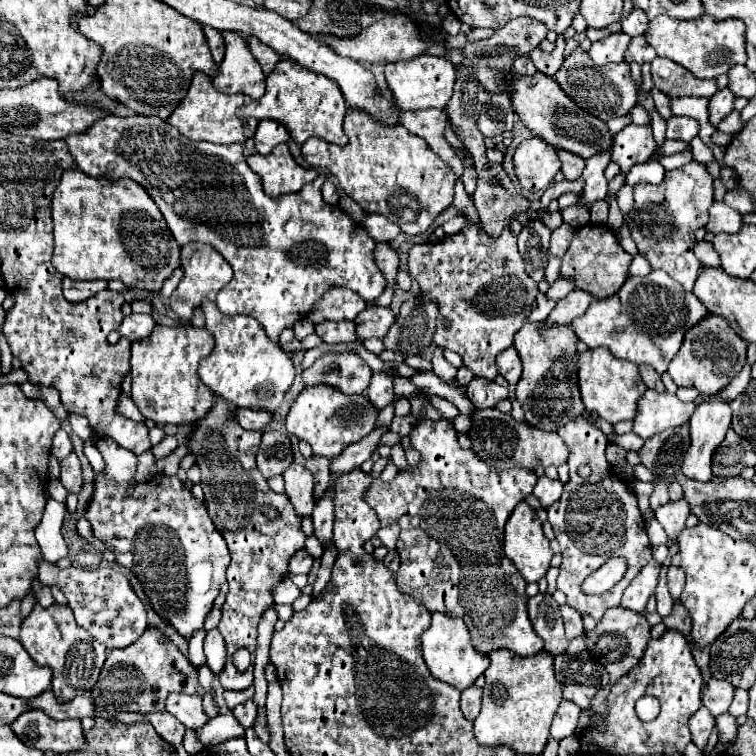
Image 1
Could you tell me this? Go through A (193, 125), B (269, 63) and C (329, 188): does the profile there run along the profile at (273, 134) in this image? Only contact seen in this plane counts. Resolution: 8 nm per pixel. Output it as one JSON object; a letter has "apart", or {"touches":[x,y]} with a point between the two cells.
{"A":{"touches":[255,129]},"B":"apart","C":"apart"}

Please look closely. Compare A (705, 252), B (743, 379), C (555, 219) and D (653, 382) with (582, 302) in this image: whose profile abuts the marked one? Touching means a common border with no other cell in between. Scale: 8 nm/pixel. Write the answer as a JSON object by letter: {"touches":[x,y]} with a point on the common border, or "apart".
{"A":"apart","B":"apart","C":"apart","D":"apart"}

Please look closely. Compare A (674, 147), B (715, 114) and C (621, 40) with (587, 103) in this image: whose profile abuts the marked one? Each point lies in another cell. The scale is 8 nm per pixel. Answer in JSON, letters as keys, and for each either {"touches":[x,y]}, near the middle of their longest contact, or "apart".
{"A":"apart","B":"apart","C":{"touches":[601,65]}}

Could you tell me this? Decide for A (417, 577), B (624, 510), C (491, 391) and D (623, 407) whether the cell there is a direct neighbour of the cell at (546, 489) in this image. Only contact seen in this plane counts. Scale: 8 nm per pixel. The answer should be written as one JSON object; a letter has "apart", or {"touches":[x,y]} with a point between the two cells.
{"A":{"touches":[534,485]},"B":{"touches":[557,499]},"C":"apart","D":"apart"}

